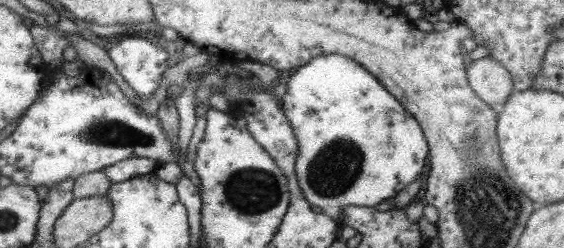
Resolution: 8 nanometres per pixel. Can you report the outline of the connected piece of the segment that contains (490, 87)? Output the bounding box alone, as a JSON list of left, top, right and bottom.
[466,56,515,108]

